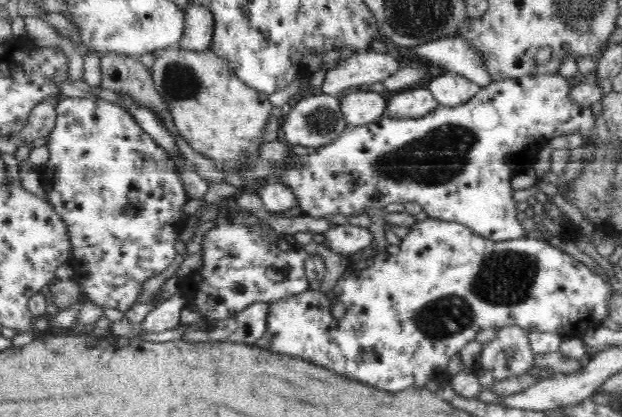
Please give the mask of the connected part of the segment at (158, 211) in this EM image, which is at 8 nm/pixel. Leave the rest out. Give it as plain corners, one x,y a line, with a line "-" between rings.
61,97
57,105
55,126
50,135
47,135
46,145
50,156
48,162
44,164
44,171
52,175
52,183
50,183
50,189
46,191
44,199
63,219
67,226
68,234
70,234
72,249
70,251
71,258
67,263
73,267
73,277
80,285
82,293
89,297
88,301
94,302
94,304
100,307
111,307
125,312
136,303
136,297
142,291
142,283
146,279
150,279
150,277
160,275
176,257
176,242
188,218
182,211
182,205
189,199
186,192
183,191
183,185
175,169
175,163
171,161
166,151
138,125
138,122
132,117
130,112
117,104
96,97

